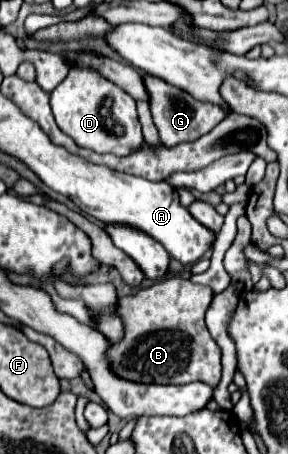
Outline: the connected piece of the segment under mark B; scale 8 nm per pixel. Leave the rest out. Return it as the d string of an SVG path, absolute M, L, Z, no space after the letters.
M165 276L135 294L121 296L117 300L117 312L123 320L125 334L119 342L111 342L105 352L109 368L115 372L115 376L139 384L189 384L199 380L215 388L221 380L221 348L213 340L205 324L205 312L211 306L211 300L211 288L193 284L191 280L181 276Z

